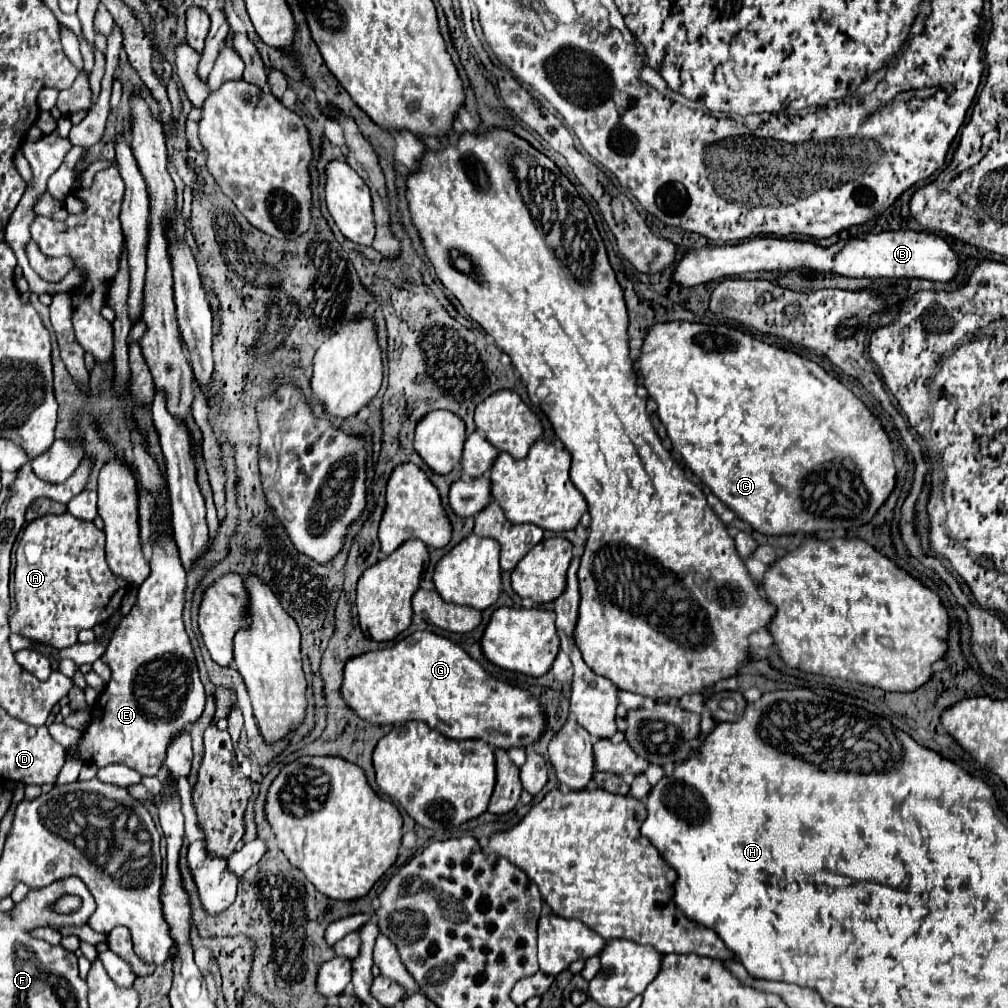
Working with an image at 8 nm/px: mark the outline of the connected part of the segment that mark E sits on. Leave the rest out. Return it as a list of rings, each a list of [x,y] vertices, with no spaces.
[[[160,504],[154,512],[158,540],[152,544],[150,554],[152,572],[140,584],[136,604],[122,618],[102,654],[102,660],[112,670],[112,678],[92,706],[92,722],[78,742],[78,752],[84,762],[96,766],[124,764],[142,776],[158,774],[168,740],[180,728],[190,728],[202,714],[206,702],[194,652],[182,622],[186,572],[180,562],[170,514]]]

